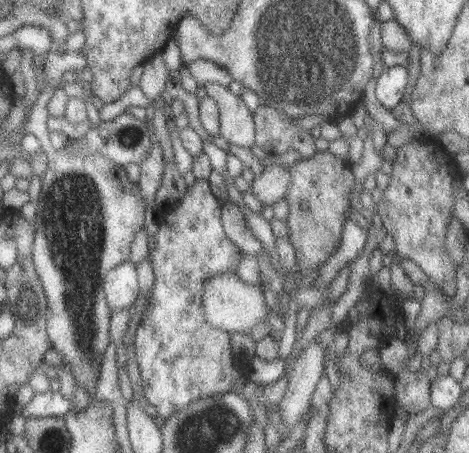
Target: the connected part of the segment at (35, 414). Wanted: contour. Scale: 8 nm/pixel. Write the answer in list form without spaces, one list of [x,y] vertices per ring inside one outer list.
[[[47,390],[43,393],[33,394],[30,402],[27,402],[17,413],[23,418],[59,418],[73,410],[59,391]]]

